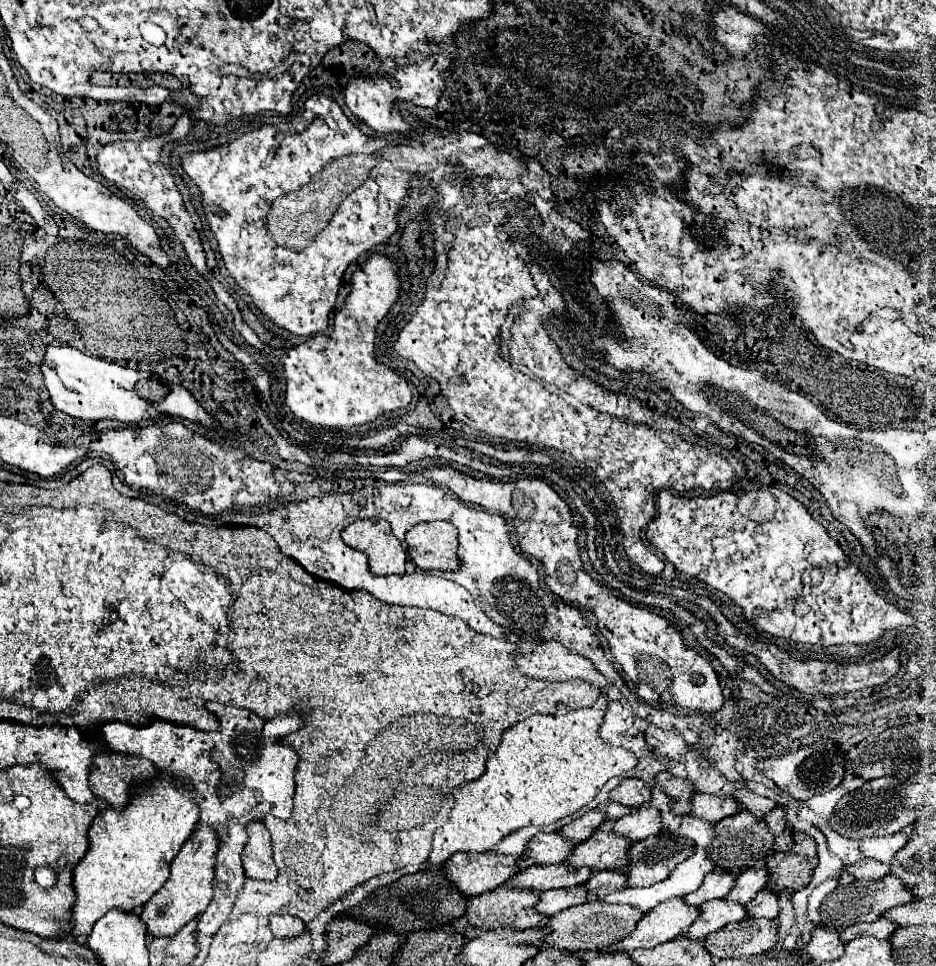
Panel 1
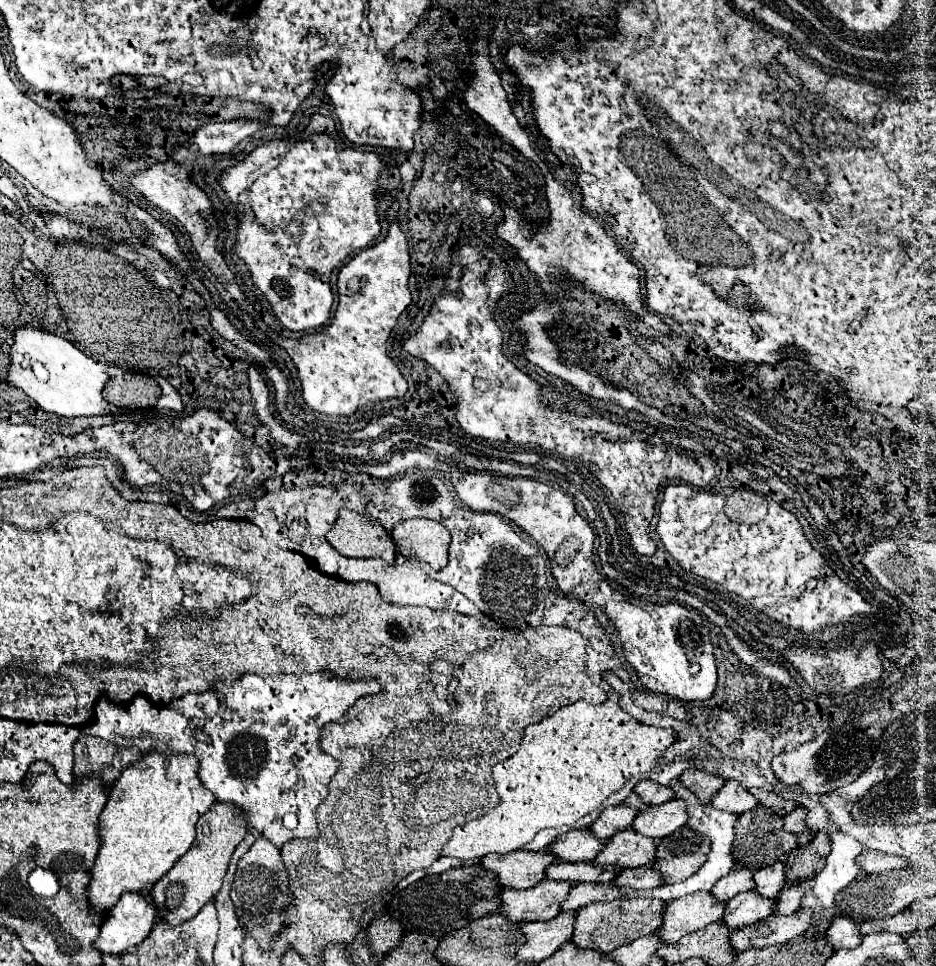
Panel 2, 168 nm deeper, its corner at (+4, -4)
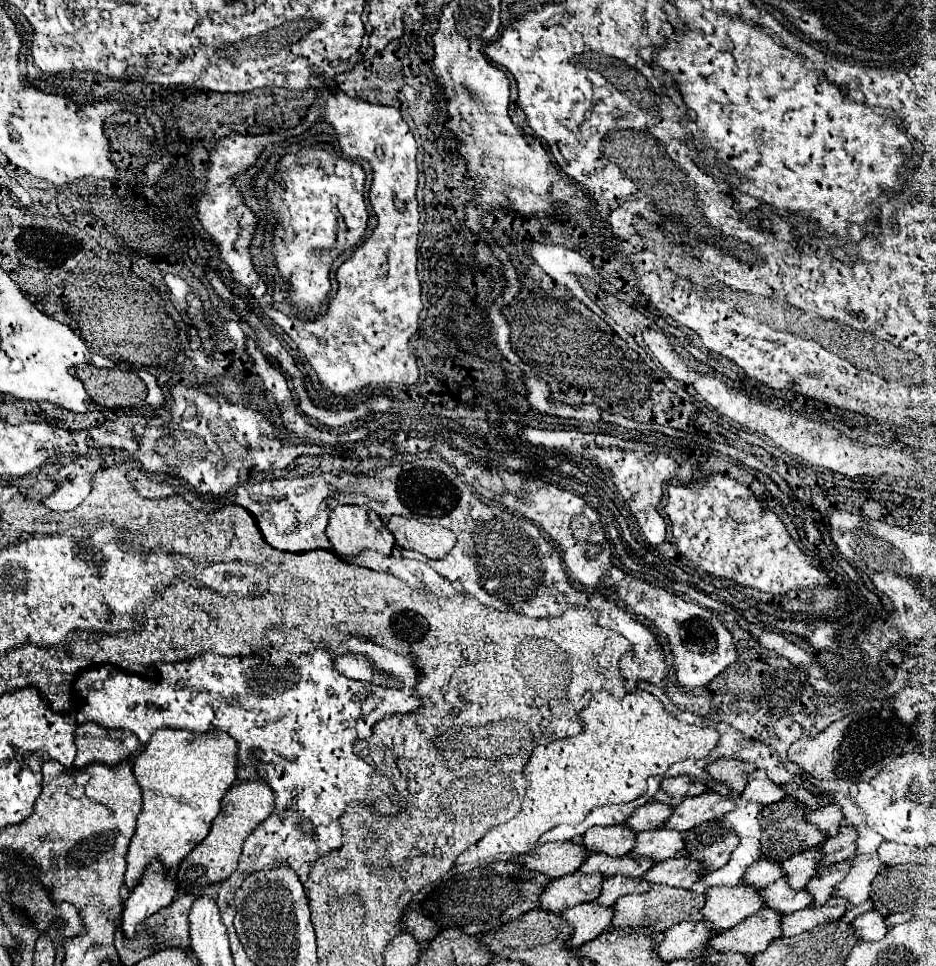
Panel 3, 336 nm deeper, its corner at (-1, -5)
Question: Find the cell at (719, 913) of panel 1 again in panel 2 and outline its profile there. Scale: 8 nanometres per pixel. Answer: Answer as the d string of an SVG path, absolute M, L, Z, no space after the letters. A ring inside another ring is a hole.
M748 890L748 892L734 896L726 904L726 914L722 922L730 928L748 926L748 924L754 924L758 920L766 920L768 916L772 916L774 908L776 908L776 900L764 898L756 890Z

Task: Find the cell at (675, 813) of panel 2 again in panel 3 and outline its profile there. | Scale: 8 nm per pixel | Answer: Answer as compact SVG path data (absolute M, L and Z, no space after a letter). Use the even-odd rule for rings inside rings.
M705 791L703 795L687 797L679 805L673 805L673 813L663 825L675 831L687 831L699 823L713 821L729 813L733 807L735 807L733 799Z

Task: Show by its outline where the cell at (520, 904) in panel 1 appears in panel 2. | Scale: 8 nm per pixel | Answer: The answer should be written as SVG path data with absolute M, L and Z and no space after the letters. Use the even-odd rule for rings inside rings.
M548 878L526 890L506 888L502 890L500 912L518 922L552 920L560 914L560 904L570 894L570 888L570 882L556 882Z

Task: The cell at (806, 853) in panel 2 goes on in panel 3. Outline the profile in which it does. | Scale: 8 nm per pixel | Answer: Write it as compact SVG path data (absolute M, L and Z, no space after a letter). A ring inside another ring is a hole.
M843 825L837 833L837 837L833 839L827 839L823 845L819 845L821 853L823 853L823 859L819 861L821 867L829 867L829 865L835 865L839 861L845 861L845 859L853 859L855 857L855 839L857 839L857 831L849 825Z

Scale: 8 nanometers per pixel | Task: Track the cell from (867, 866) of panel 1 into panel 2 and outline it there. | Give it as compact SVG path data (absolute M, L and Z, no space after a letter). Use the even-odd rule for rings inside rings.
M864 852L858 856L858 866L862 870L866 870L868 874L878 874L884 870L894 870L898 868L898 858L900 856L892 856L892 854L880 854L880 852Z

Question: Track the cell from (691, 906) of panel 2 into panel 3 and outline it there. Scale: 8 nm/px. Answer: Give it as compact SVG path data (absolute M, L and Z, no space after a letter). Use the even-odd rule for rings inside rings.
M743 885L711 887L705 893L705 905L701 907L701 915L713 931L725 931L745 917L757 913L761 907L763 897L757 889L747 889Z

